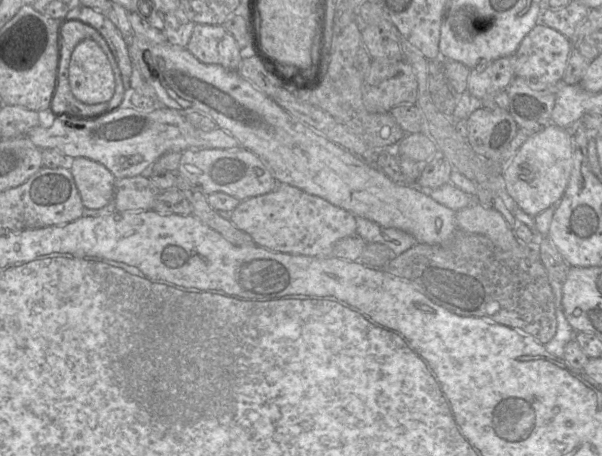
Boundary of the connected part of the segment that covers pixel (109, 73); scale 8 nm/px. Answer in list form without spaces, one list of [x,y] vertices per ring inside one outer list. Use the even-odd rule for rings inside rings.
[[[91,39],[74,49],[69,66],[69,84],[74,97],[85,104],[108,102],[115,93],[115,76],[101,47]]]

